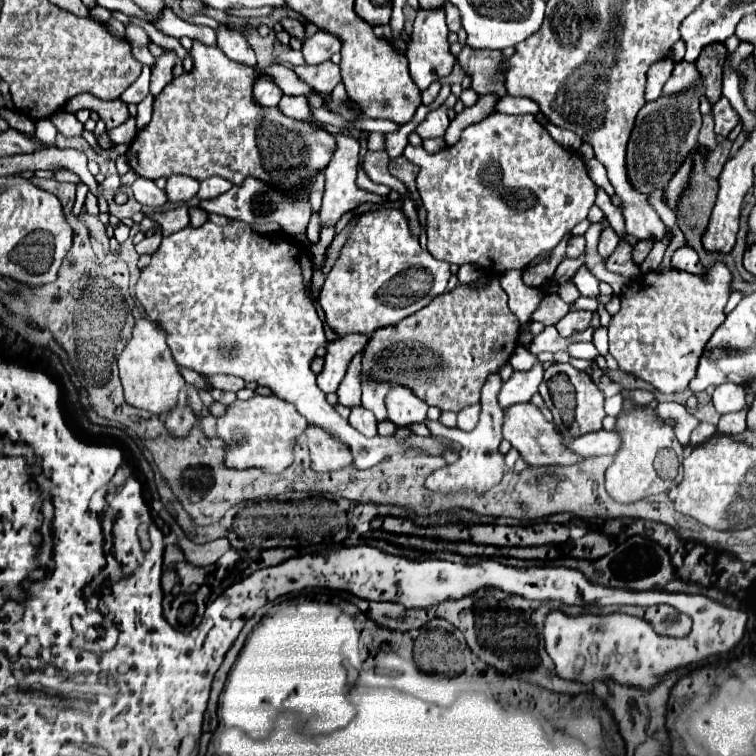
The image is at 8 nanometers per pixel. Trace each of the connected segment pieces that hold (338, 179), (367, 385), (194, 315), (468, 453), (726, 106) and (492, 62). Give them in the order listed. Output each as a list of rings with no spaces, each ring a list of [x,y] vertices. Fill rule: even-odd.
[[[342,133],[336,135],[336,151],[334,151],[334,155],[332,155],[326,171],[324,171],[324,175],[326,175],[326,189],[324,189],[324,199],[322,199],[322,207],[320,207],[320,215],[322,215],[320,227],[336,225],[344,213],[354,211],[362,203],[384,203],[386,201],[380,195],[372,195],[368,191],[362,191],[362,189],[356,187],[358,153],[360,153],[360,145],[358,145],[356,137],[342,135]]]
[[[372,377],[362,379],[362,405],[370,409],[378,421],[386,419],[386,407],[384,407],[384,393],[388,393],[390,383],[376,381]]]
[[[206,221],[202,227],[188,225],[162,239],[158,251],[152,253],[150,265],[142,269],[140,281],[136,283],[136,299],[142,303],[146,315],[152,321],[158,321],[168,333],[168,347],[178,365],[202,375],[236,375],[246,381],[256,381],[258,385],[270,387],[274,395],[296,405],[298,413],[308,421],[328,429],[332,435],[344,441],[350,447],[354,465],[358,469],[368,469],[388,457],[394,457],[396,453],[402,455],[410,449],[420,449],[422,453],[438,457],[442,457],[446,451],[460,451],[460,445],[444,445],[442,437],[436,435],[408,435],[404,439],[398,439],[396,435],[376,435],[368,439],[352,429],[350,423],[334,411],[334,407],[326,401],[326,395],[316,385],[316,375],[310,371],[310,363],[316,357],[318,347],[326,343],[324,323],[308,295],[312,273],[314,267],[308,247],[296,243],[294,239],[286,239],[282,235],[262,235],[240,221],[230,221],[224,227]]]
[[[490,373],[484,387],[482,387],[482,397],[480,397],[480,421],[478,425],[470,431],[470,433],[462,433],[462,431],[440,431],[440,425],[436,425],[436,433],[456,441],[462,445],[460,451],[460,461],[446,465],[442,469],[436,469],[428,479],[426,479],[426,487],[432,491],[442,491],[442,493],[452,493],[452,491],[476,491],[476,493],[484,493],[486,489],[490,489],[492,485],[496,485],[502,475],[504,475],[504,457],[498,451],[498,445],[502,441],[502,409],[498,403],[498,393],[502,387],[502,379],[500,373]]]
[[[720,97],[720,101],[714,105],[712,115],[714,115],[714,123],[716,123],[714,131],[720,133],[722,137],[728,137],[728,133],[738,125],[736,123],[736,111],[732,109],[732,105],[726,97]]]
[[[464,47],[456,59],[460,61],[462,69],[472,77],[472,89],[476,89],[476,93],[496,93],[500,97],[506,95],[504,77],[498,79],[498,75],[504,73],[508,65],[500,51]]]

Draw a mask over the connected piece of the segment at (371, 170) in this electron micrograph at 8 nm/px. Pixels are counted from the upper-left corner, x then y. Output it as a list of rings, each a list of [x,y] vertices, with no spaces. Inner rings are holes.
[[[376,151],[376,153],[366,153],[364,161],[362,161],[362,167],[364,171],[368,173],[368,177],[374,181],[374,183],[382,183],[382,185],[388,185],[390,189],[398,191],[400,193],[400,199],[403,201],[407,192],[407,188],[402,183],[398,181],[396,177],[392,177],[388,173],[388,153],[386,151]]]

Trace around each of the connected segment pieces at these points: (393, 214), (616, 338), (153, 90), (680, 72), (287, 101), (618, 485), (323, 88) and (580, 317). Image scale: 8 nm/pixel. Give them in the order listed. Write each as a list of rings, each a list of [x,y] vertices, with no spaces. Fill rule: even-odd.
[[[402,209],[368,211],[360,215],[336,265],[328,273],[320,293],[320,305],[328,327],[340,337],[350,333],[372,333],[428,305],[436,295],[446,291],[450,275],[448,263],[434,259],[420,247],[418,239],[410,233]]]
[[[716,261],[710,269],[706,269],[704,275],[694,275],[688,271],[652,271],[638,275],[630,281],[628,289],[622,293],[620,311],[612,317],[612,323],[608,327],[608,341],[610,341],[610,355],[616,359],[618,367],[624,373],[630,373],[634,377],[640,377],[648,383],[652,383],[662,393],[678,393],[688,387],[688,381],[692,381],[696,373],[696,365],[700,361],[700,355],[704,353],[704,345],[708,343],[708,337],[722,325],[726,319],[724,307],[730,297],[730,285],[732,285],[732,273],[726,263]]]
[[[164,49],[164,53],[160,57],[156,57],[156,63],[152,67],[152,79],[150,79],[150,95],[158,97],[162,93],[162,89],[174,79],[172,71],[174,65],[178,61],[178,53],[174,49]]]
[[[678,61],[674,65],[672,77],[666,81],[662,95],[672,95],[672,93],[680,93],[684,89],[688,89],[694,81],[698,79],[698,71],[696,71],[696,63],[690,61]]]
[[[284,95],[278,107],[280,107],[280,111],[284,115],[288,115],[292,119],[300,119],[300,121],[306,121],[306,123],[314,123],[308,97],[304,97],[304,95],[300,95],[300,97],[288,97],[288,95]]]
[[[634,407],[630,411],[622,411],[616,419],[616,433],[620,433],[622,445],[620,451],[614,455],[614,463],[608,467],[606,471],[606,491],[612,499],[620,501],[620,503],[630,503],[630,501],[638,501],[662,491],[670,491],[674,487],[674,481],[666,481],[662,479],[656,469],[654,469],[654,459],[658,449],[662,447],[672,447],[676,449],[678,457],[682,457],[682,445],[678,443],[676,435],[674,435],[674,427],[668,425],[662,417],[658,417],[656,409],[650,407]]]
[[[324,61],[316,67],[312,65],[302,65],[302,67],[294,67],[294,73],[306,81],[312,89],[316,89],[318,93],[330,93],[336,83],[340,81],[340,67],[334,65],[332,61]]]
[[[574,311],[574,313],[568,313],[562,317],[562,321],[558,321],[558,333],[562,337],[572,337],[574,333],[582,333],[590,327],[590,321],[592,321],[592,311]]]

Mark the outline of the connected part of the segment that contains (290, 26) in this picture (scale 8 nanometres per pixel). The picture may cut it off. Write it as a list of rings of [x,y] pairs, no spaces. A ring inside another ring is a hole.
[[[284,17],[284,19],[280,19],[280,25],[282,25],[292,37],[304,39],[304,25],[302,25],[302,21],[292,19],[292,17]]]

